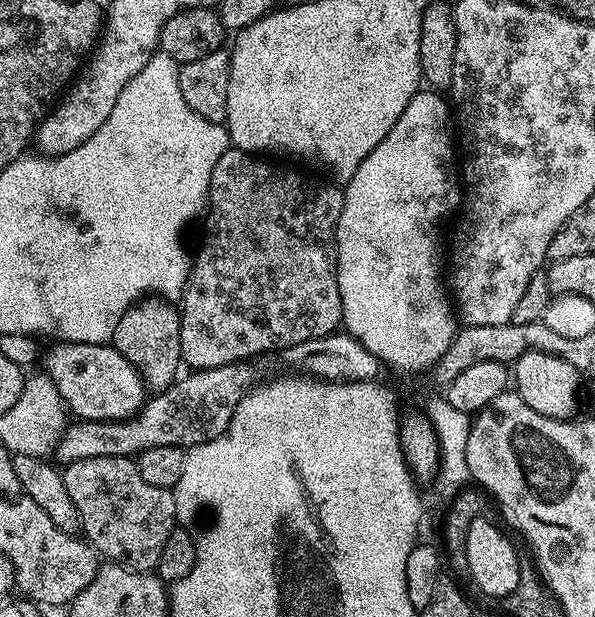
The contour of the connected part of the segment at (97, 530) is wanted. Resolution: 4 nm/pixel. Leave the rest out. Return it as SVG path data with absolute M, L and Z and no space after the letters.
M98 456L83 458L77 462L69 462L63 467L64 487L80 513L80 525L85 539L94 547L97 555L105 554L109 563L126 566L129 570L141 572L155 571L160 563L162 550L170 532L177 529L176 501L172 490L154 488L154 484L146 484L138 472L135 461L131 457L115 458L114 456Z

